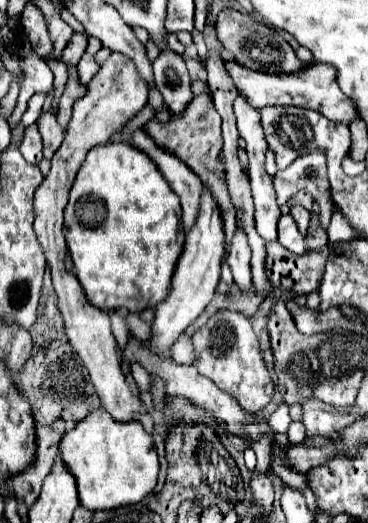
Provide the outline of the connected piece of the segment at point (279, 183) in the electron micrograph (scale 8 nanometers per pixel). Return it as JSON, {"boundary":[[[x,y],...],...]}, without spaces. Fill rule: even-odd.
{"boundary":[[[315,150],[307,156],[297,158],[287,170],[275,174],[273,186],[277,192],[279,206],[283,206],[291,196],[295,196],[301,190],[309,192],[321,208],[319,218],[323,228],[327,230],[327,224],[333,212],[333,202],[329,192],[326,156],[323,152]]]}

